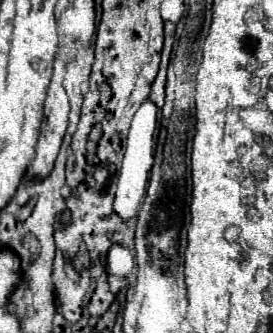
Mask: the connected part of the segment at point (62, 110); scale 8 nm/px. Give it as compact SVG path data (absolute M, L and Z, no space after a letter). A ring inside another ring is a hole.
M56 58L54 62L54 76L48 86L46 94L46 104L44 104L44 120L42 120L42 130L36 146L34 160L30 164L30 172L36 178L46 178L52 172L54 160L58 156L62 138L66 134L68 126L68 98L66 90L62 86L66 76L66 60Z

